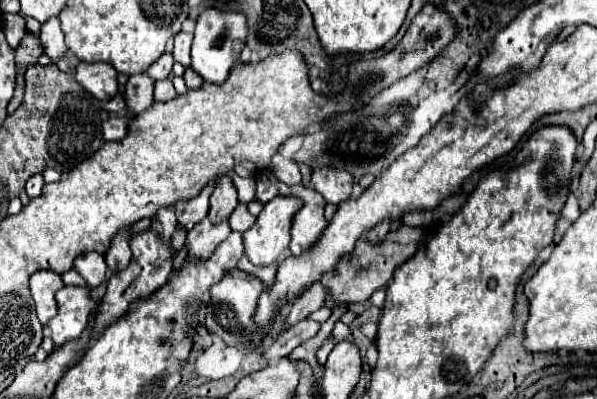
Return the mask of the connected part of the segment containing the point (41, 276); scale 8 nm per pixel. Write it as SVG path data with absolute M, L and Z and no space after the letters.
M39 270L31 276L31 296L35 300L35 310L37 318L43 326L55 316L57 312L57 302L55 302L55 292L63 288L63 280L59 274L51 270Z

